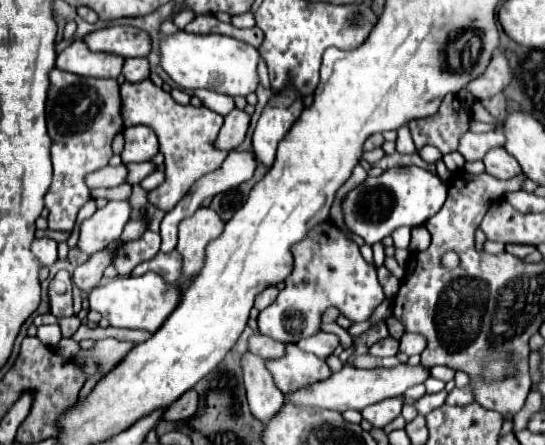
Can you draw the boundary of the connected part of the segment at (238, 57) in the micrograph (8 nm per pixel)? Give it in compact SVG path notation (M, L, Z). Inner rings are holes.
M179 31L161 41L161 65L181 89L209 89L231 97L247 97L259 87L257 49L225 35L191 35Z

